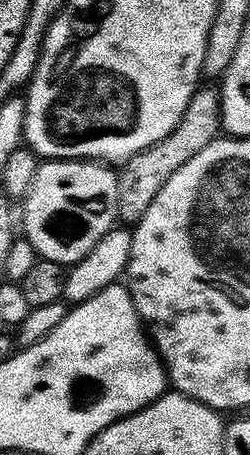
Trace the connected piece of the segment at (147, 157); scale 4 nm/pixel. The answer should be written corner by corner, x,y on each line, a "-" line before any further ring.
214,86
196,90
191,96
189,105
185,109
182,121
175,126
173,133
161,137
149,149
137,153
126,163
118,168
117,174
117,219
120,224
134,225
141,217
145,217
145,209
153,205
153,197
161,193
161,185
189,161
189,157
194,157
205,149
220,134
221,124
219,121
219,98
218,90

